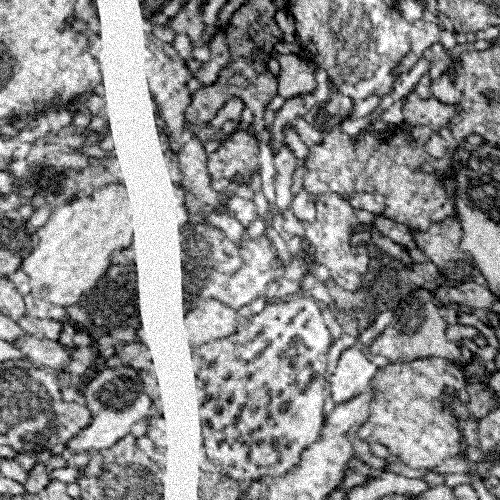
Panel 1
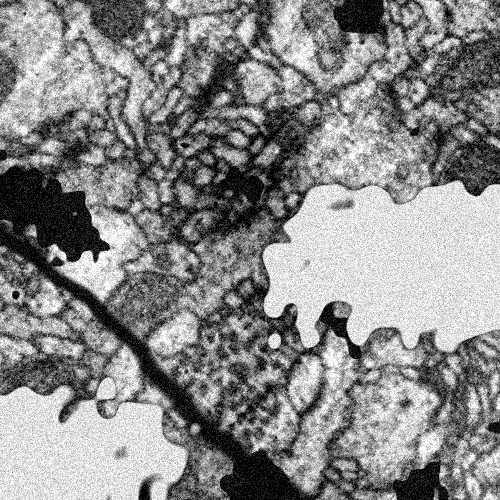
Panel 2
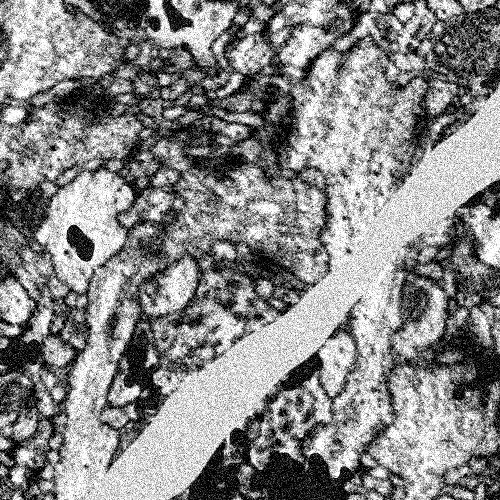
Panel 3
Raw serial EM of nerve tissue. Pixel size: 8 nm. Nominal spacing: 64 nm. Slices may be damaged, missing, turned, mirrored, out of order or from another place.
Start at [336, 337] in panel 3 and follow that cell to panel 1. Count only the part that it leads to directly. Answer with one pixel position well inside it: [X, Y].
[352, 376]

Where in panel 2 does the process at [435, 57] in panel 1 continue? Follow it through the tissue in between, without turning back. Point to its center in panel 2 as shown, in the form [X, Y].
[413, 35]

